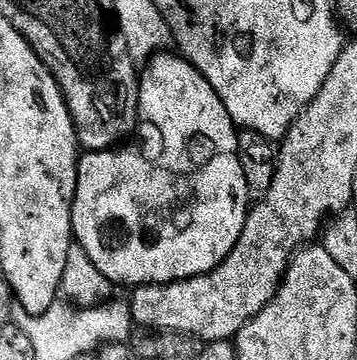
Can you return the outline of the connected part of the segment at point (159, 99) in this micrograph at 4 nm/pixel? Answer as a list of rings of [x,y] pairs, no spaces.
[[[170,54],[155,55],[145,64],[141,72],[138,85],[138,126],[129,142],[117,149],[91,151],[83,154],[78,160],[78,180],[72,209],[74,239],[83,247],[85,253],[92,259],[92,264],[96,265],[110,284],[123,283],[127,289],[143,287],[149,283],[175,283],[216,269],[216,265],[220,265],[220,261],[224,261],[224,257],[232,253],[236,241],[240,241],[240,233],[244,233],[246,216],[249,215],[252,206],[248,181],[244,181],[244,169],[240,165],[238,156],[239,128],[234,126],[232,117],[228,117],[228,109],[224,109],[224,101],[216,97],[216,89],[208,85],[205,77],[181,54]]]

